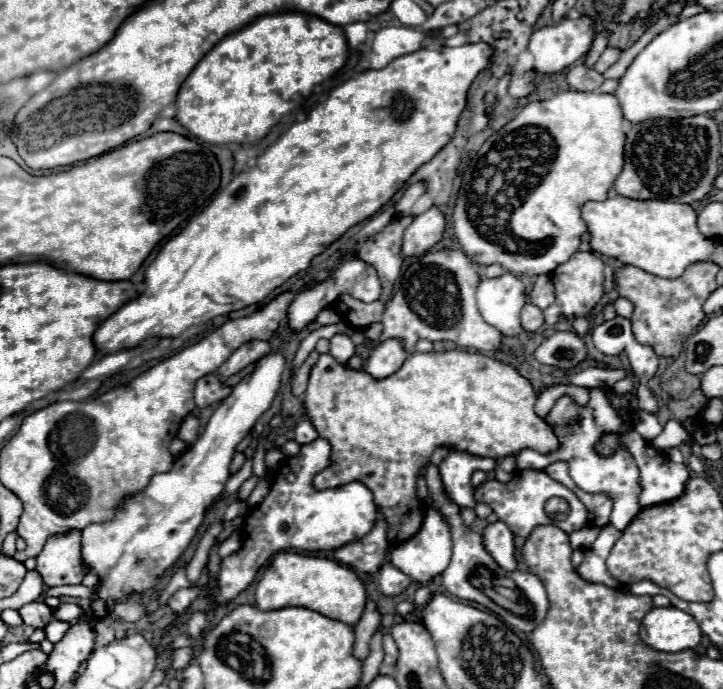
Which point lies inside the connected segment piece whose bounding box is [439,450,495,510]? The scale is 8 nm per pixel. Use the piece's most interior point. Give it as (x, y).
(456, 469)

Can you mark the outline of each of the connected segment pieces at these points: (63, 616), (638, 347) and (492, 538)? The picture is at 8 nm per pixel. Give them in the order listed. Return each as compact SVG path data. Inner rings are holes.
M59 604L59 608L55 610L55 618L73 624L79 616L83 614L83 610L77 604Z
M623 338L623 350L629 356L629 364L639 378L653 378L659 366L659 358L653 348L639 344L635 338Z
M495 522L489 524L483 532L483 544L487 552L495 558L495 562L511 572L517 568L517 558L515 558L515 542L513 542L513 532L505 522Z

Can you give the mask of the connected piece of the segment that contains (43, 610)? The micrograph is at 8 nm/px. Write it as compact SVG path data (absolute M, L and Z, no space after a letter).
M45 602L25 604L25 606L21 606L17 612L19 612L19 616L23 618L23 624L29 624L29 626L33 626L33 628L41 628L41 626L45 626L47 622L53 620L53 608L49 608Z

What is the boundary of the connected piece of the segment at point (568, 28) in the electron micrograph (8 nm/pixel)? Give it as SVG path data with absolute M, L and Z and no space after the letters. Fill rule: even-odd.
M587 16L565 18L553 26L535 30L529 42L529 52L535 56L533 70L539 74L561 72L565 66L573 64L577 58L587 54L587 50L591 48L591 40L593 40L593 20L589 20Z

